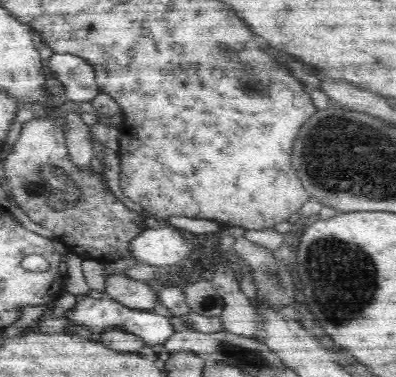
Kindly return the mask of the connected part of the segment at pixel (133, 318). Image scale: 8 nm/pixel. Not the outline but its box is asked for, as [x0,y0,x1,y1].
[66,295,179,346]

